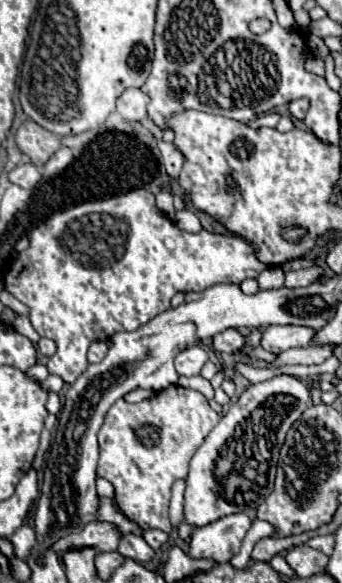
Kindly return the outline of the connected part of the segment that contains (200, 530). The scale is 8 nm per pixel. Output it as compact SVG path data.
M235 513L221 517L215 523L197 527L191 535L191 557L215 559L227 563L241 547L245 533L251 527L251 519L245 513Z

